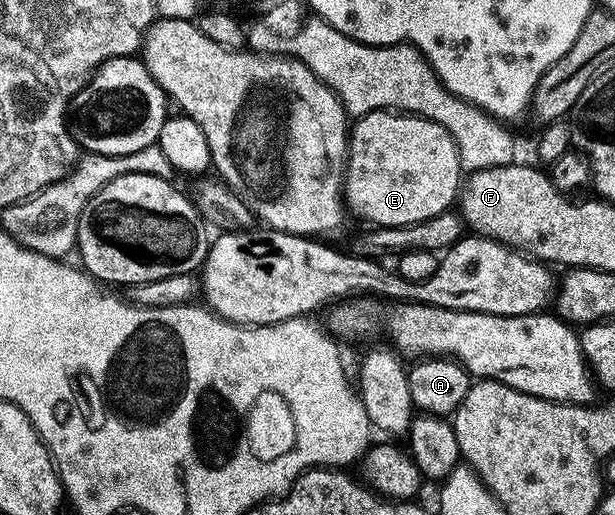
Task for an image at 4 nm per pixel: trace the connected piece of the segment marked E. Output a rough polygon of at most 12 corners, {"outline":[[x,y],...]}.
{"outline":[[377,109],[348,133],[344,201],[371,226],[447,212],[440,123]]}

